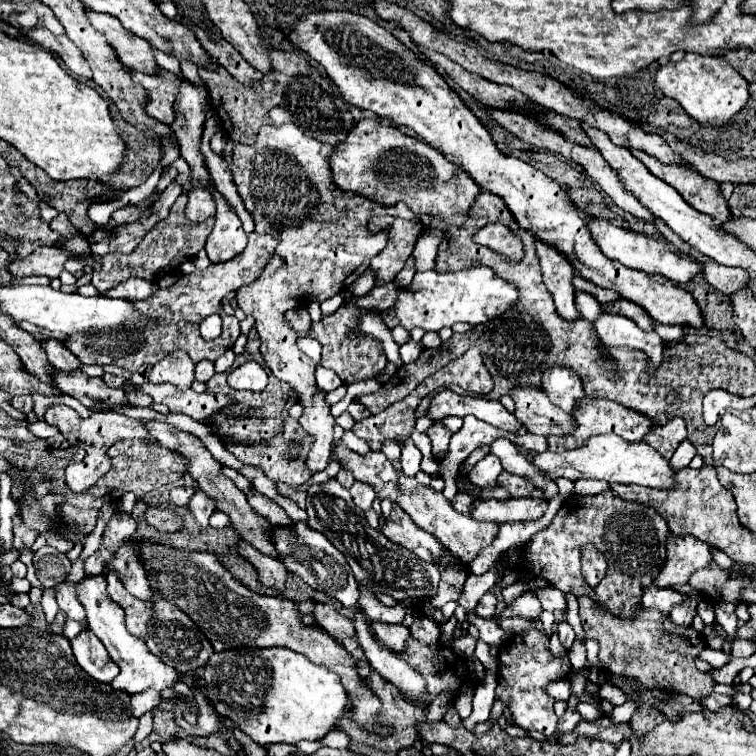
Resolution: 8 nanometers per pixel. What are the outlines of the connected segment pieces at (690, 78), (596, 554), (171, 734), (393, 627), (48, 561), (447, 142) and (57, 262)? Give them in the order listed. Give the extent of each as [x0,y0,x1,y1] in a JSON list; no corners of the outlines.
[[655,53,749,126],[581,544,607,588],[137,710,179,748],[369,622,409,652],[33,546,71,588],[289,12,703,326],[9,248,71,278]]

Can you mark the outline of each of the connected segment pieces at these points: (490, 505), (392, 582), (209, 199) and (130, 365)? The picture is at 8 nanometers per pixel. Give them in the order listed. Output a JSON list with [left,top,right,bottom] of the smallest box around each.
[[471,498,547,522],[307,478,439,600],[185,188,215,222],[61,232,277,372]]

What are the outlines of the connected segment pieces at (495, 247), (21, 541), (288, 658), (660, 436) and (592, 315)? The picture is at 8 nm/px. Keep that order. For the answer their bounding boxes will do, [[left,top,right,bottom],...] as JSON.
[[473,224,525,264],[13,516,37,550],[201,648,347,744],[643,418,687,458],[575,292,603,322]]

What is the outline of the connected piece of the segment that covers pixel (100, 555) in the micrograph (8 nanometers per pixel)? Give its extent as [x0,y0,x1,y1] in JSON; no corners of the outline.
[83,548,111,576]

